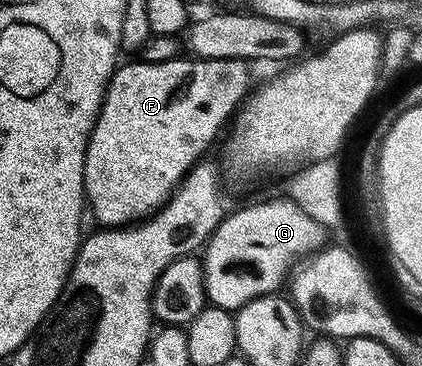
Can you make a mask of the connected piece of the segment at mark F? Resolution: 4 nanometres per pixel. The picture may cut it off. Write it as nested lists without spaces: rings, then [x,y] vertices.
[[[180,57],[168,60],[166,63],[137,63],[122,62],[113,76],[109,79],[109,90],[105,93],[105,100],[101,102],[101,108],[97,114],[97,119],[93,123],[93,132],[89,134],[89,144],[85,150],[85,198],[88,210],[93,211],[93,215],[98,219],[102,228],[107,227],[127,227],[134,223],[140,223],[149,218],[154,211],[158,211],[164,203],[169,202],[174,191],[180,187],[185,174],[195,166],[202,158],[201,155],[217,139],[217,134],[221,131],[221,126],[228,124],[232,120],[235,112],[240,108],[243,100],[251,90],[249,83],[250,64],[244,59],[199,59],[196,57]]]

